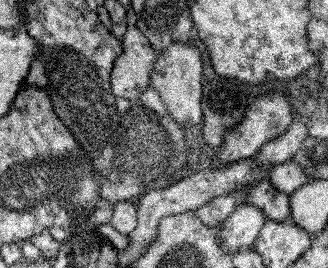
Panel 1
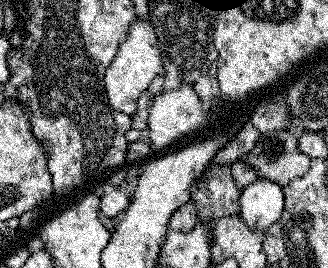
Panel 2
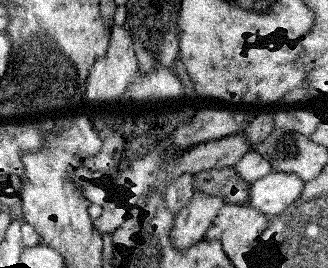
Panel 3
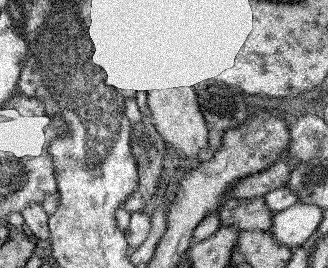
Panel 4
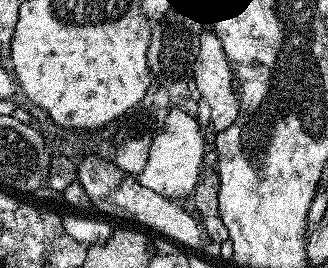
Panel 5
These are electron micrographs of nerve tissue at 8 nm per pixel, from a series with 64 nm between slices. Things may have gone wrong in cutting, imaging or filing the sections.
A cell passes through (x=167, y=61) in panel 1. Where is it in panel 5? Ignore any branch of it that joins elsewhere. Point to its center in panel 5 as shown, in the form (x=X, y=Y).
(x=171, y=171)

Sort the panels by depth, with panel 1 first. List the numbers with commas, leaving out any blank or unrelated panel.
1, 3, 4, 2, 5

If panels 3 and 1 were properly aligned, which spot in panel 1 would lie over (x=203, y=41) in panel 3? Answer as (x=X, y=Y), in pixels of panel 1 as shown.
(x=218, y=22)

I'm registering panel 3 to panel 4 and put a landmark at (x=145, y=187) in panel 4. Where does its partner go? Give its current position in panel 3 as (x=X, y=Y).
(x=113, y=152)

